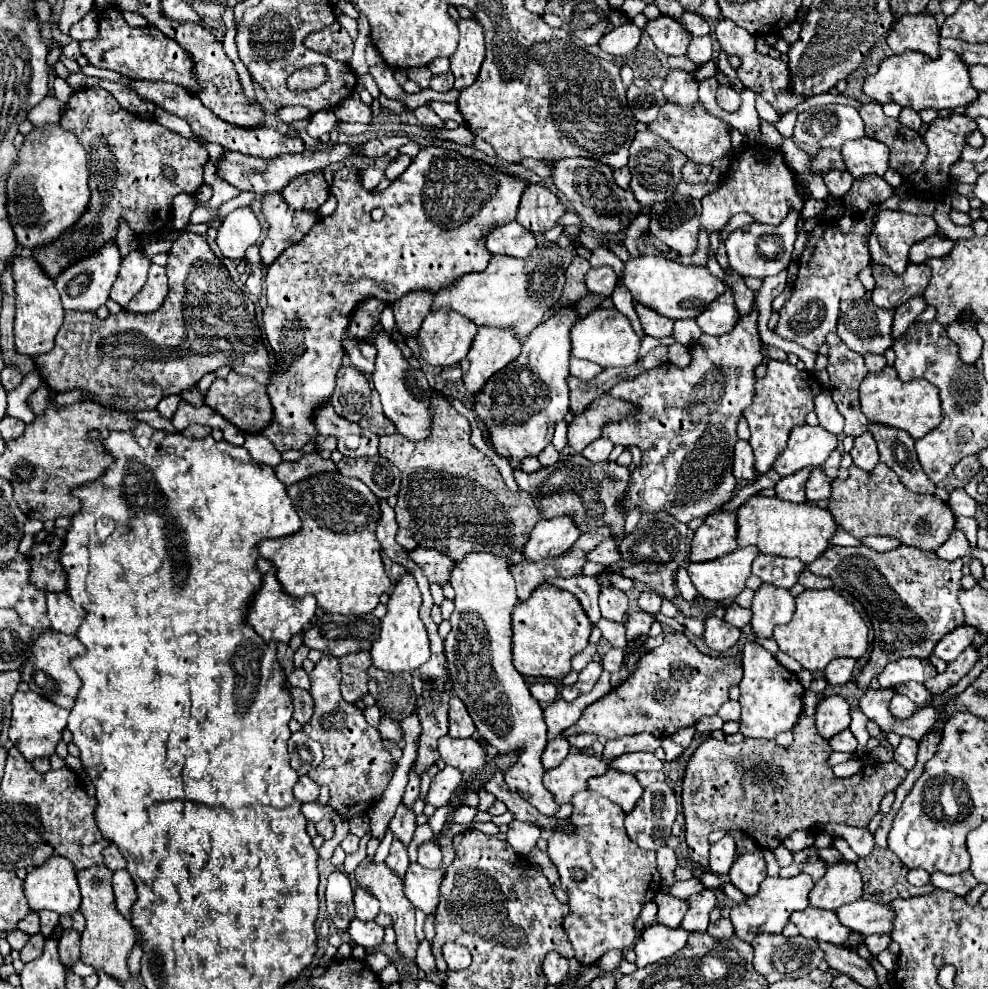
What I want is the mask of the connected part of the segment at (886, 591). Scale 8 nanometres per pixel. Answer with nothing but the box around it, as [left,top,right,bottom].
[808,546,964,688]

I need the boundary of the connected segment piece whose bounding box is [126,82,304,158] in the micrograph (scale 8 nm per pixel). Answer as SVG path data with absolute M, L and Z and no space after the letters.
M130 82L126 84L126 88L130 88L132 92L136 92L140 98L154 102L158 108L164 108L166 112L180 116L182 120L186 120L192 128L192 132L208 142L220 144L226 150L236 150L242 154L252 154L252 156L264 156L264 158L272 158L272 156L280 156L280 154L296 154L296 152L304 152L304 142L298 136L288 136L288 134L280 134L276 128L238 128L232 126L224 120L220 120L218 116L212 116L212 112L208 112L208 108L204 108L204 104L200 104L198 96L190 96L188 90L180 88L178 84L170 84L170 82Z

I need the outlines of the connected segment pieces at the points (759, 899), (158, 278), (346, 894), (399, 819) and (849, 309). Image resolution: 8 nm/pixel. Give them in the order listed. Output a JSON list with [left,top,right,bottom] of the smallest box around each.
[[730,872,814,942],[126,264,168,314],[326,872,354,930],[390,804,416,844],[836,298,894,354]]

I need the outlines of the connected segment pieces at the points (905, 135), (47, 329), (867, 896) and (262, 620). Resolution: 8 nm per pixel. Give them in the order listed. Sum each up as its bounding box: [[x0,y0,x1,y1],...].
[[858,102,928,178],[12,258,64,358],[856,848,924,904],[248,566,316,644]]

